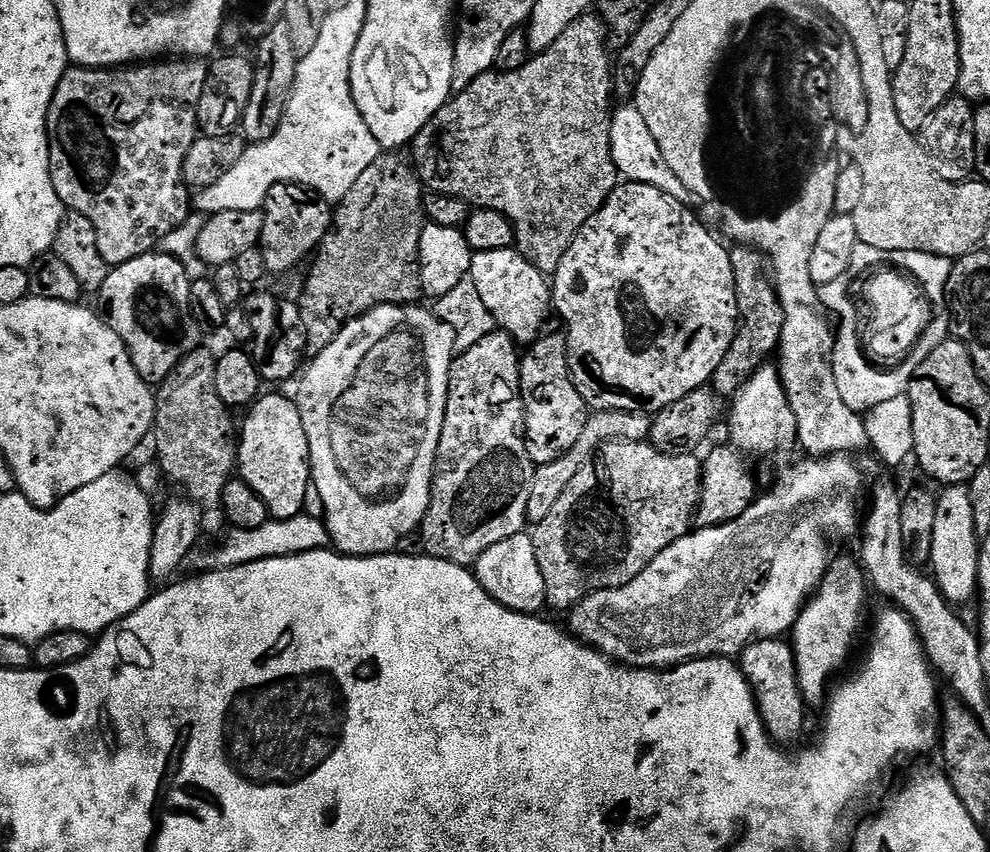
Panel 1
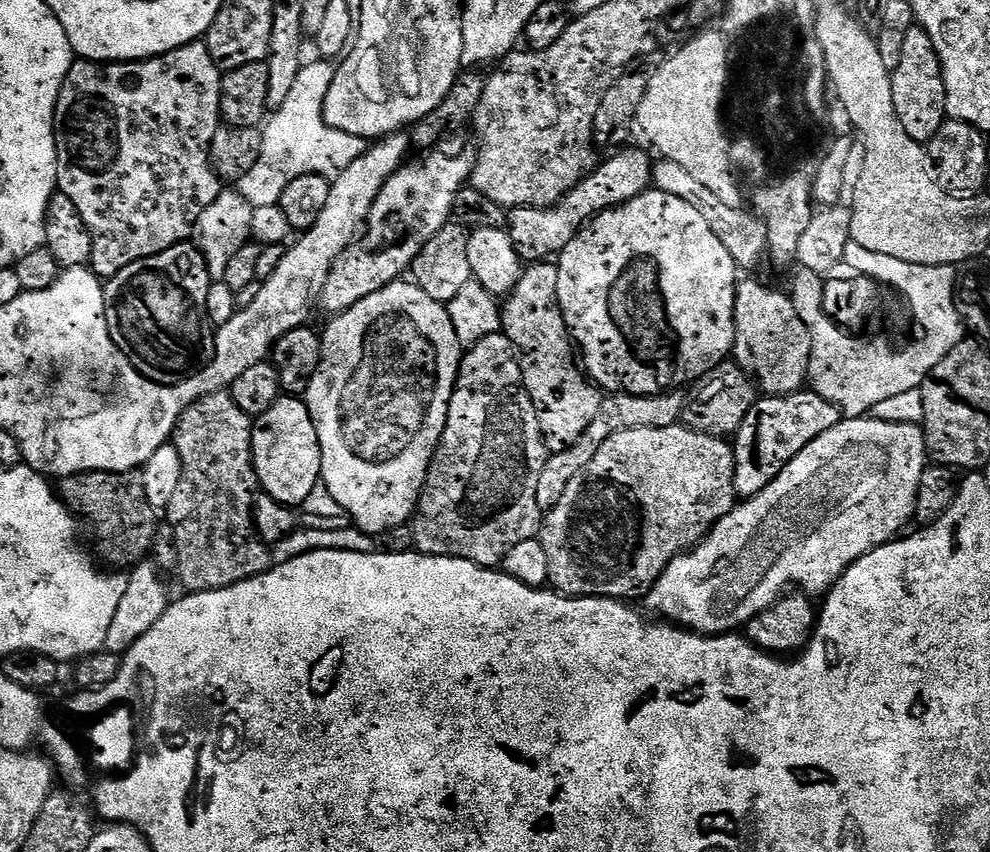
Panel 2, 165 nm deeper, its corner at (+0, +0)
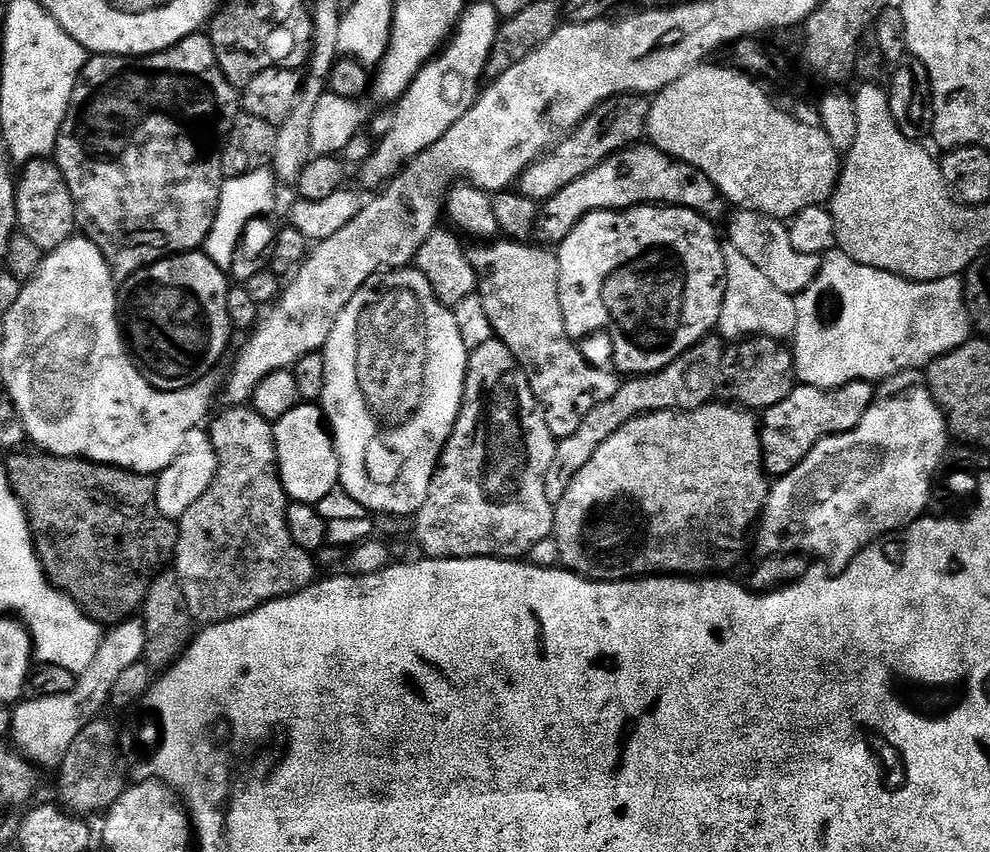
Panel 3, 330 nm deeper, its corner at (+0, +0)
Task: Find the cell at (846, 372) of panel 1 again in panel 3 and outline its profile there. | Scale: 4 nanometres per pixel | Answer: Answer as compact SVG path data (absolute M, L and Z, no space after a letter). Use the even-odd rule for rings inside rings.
M839 250L821 259L820 273L796 302L796 330L790 337L790 351L795 364L794 376L809 388L841 388L855 380L879 382L907 368L927 369L932 361L962 346L973 335L972 320L964 305L964 281L960 276L934 282L914 282L870 266L862 266ZM833 292L840 303L840 313L833 324L820 321L820 299Z

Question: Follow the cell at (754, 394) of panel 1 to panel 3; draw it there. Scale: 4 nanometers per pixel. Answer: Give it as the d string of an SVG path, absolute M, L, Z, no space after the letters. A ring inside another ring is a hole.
M725 243L724 300L720 303L720 317L716 323L719 335L725 341L735 342L750 336L769 336L772 340L787 341L796 330L796 302L788 296L750 258L745 258L734 245Z

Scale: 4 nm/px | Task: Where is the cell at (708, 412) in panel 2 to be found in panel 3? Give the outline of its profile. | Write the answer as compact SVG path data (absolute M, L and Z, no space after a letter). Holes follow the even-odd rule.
M750 336L729 343L724 349L722 366L720 367L719 391L724 392L723 399L733 405L749 410L763 410L782 402L794 387L794 361L787 343L772 340L769 336Z

